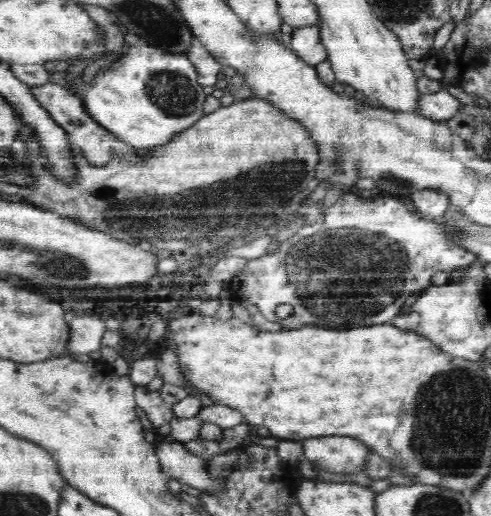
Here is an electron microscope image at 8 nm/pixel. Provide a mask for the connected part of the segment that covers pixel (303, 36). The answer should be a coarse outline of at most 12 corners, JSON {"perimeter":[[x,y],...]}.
{"perimeter":[[317,24],[292,30],[290,47],[306,64],[327,58]]}

